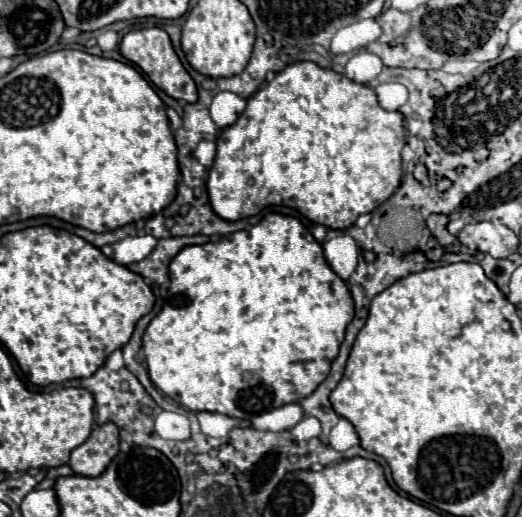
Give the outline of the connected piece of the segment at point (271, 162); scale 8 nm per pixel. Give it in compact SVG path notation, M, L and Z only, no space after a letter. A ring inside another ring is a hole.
M296 61L292 65L288 65L286 69L282 69L280 73L276 73L276 77L262 85L250 99L246 109L242 111L242 115L238 117L236 123L232 123L230 127L224 127L216 139L216 157L214 163L208 171L208 179L206 179L206 187L208 187L208 195L210 195L210 203L212 209L224 217L226 221L238 221L250 215L256 215L258 211L262 211L268 205L286 205L296 209L298 213L302 213L304 217L308 217L312 223L320 223L326 225L330 229L348 229L350 225L356 223L356 219L362 213L370 213L374 207L378 207L380 203L384 203L386 199L392 197L392 193L398 189L400 179L402 179L402 147L406 145L406 135L404 135L404 115L398 111L386 111L378 105L378 97L374 93L372 87L356 83L332 69L322 69L312 61Z

